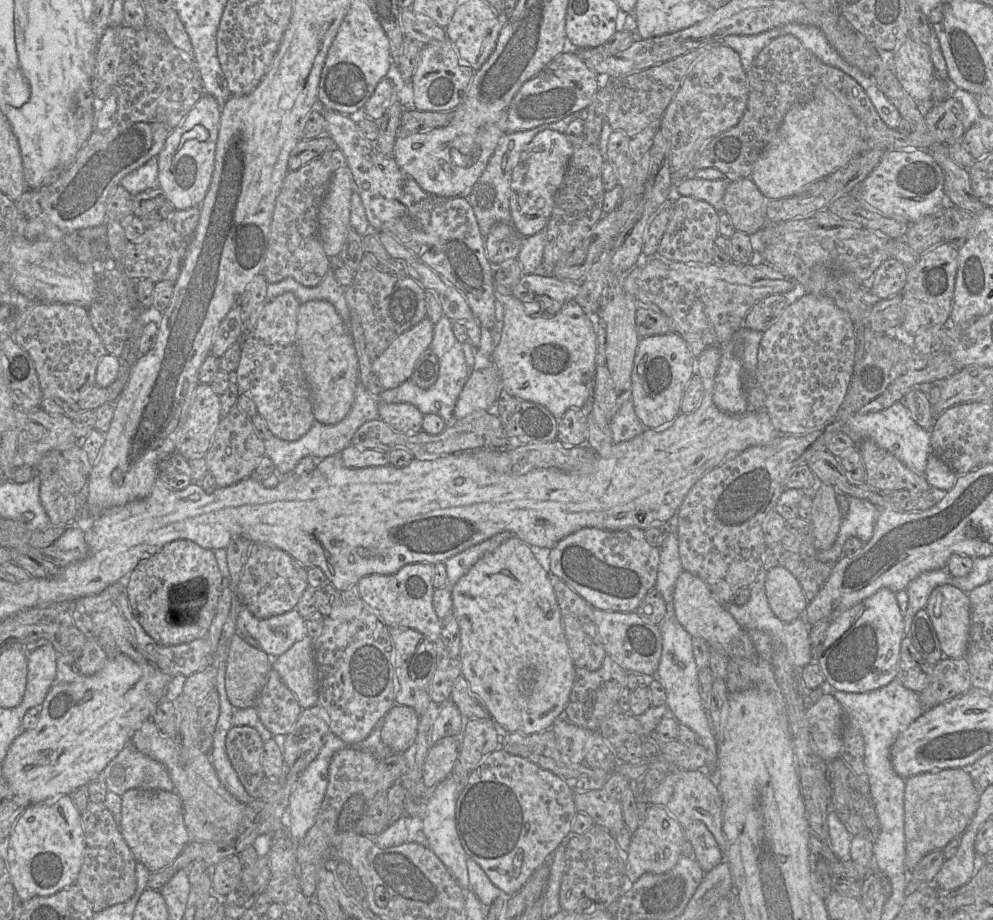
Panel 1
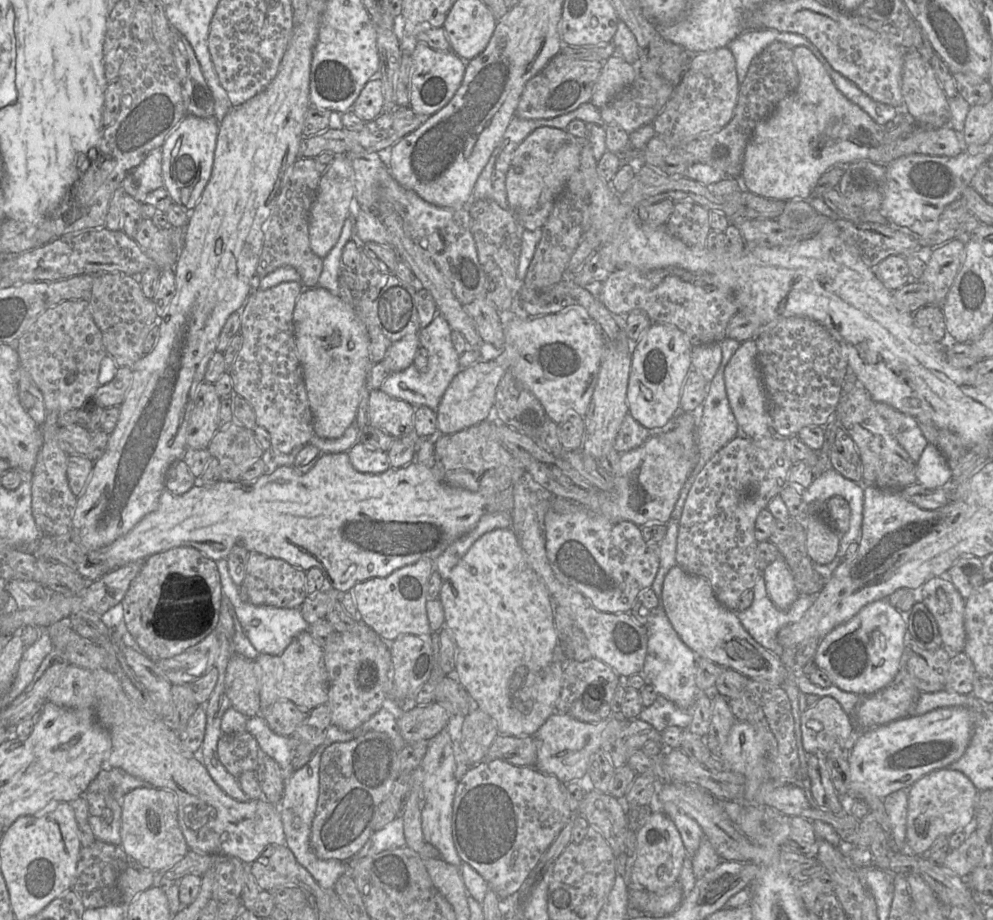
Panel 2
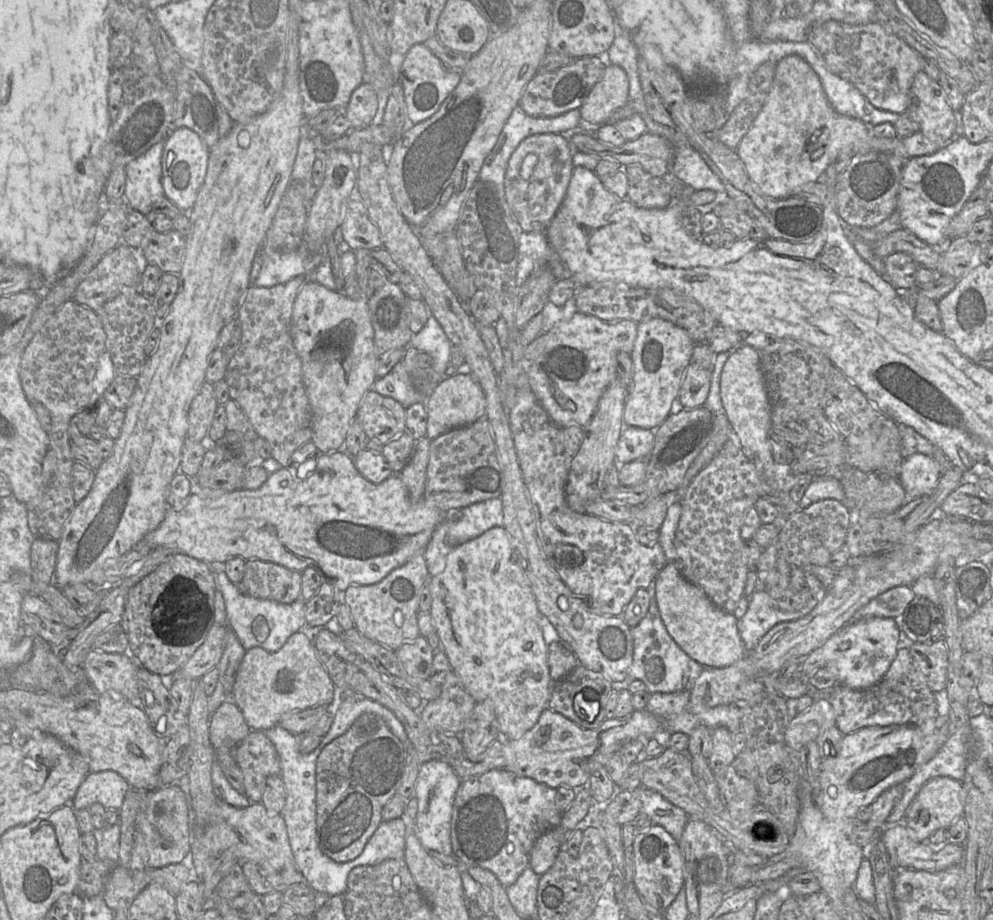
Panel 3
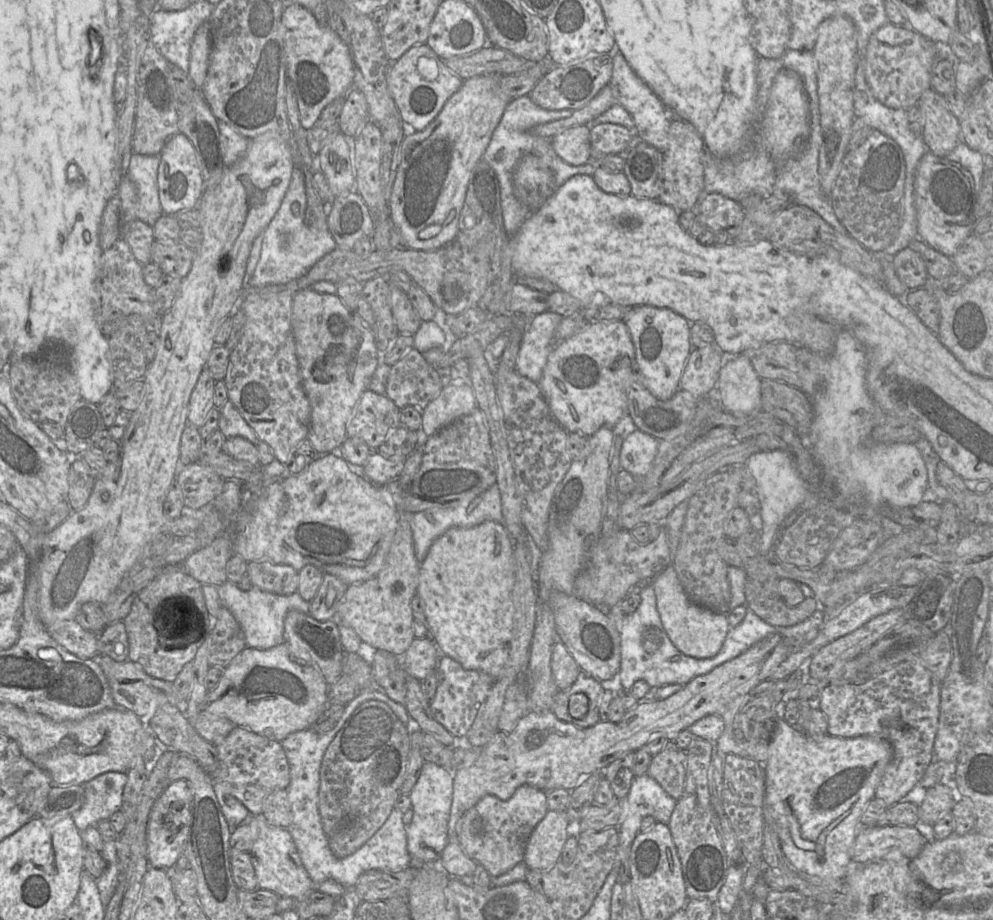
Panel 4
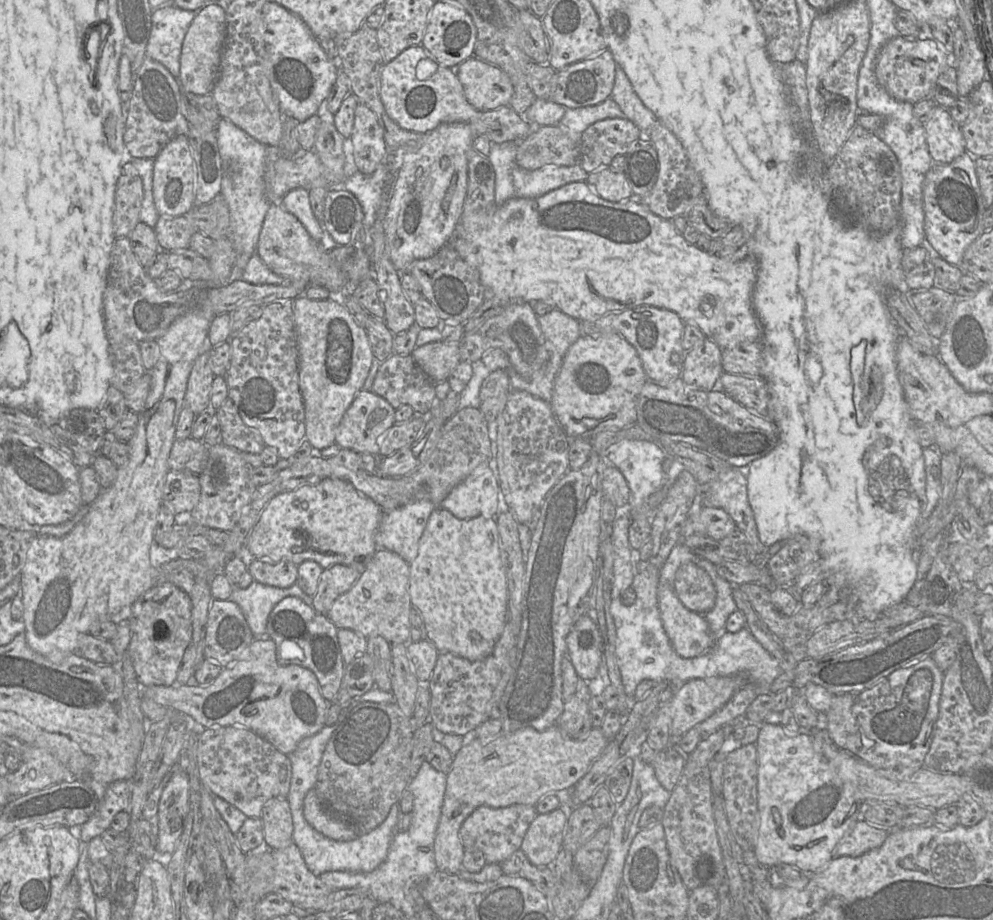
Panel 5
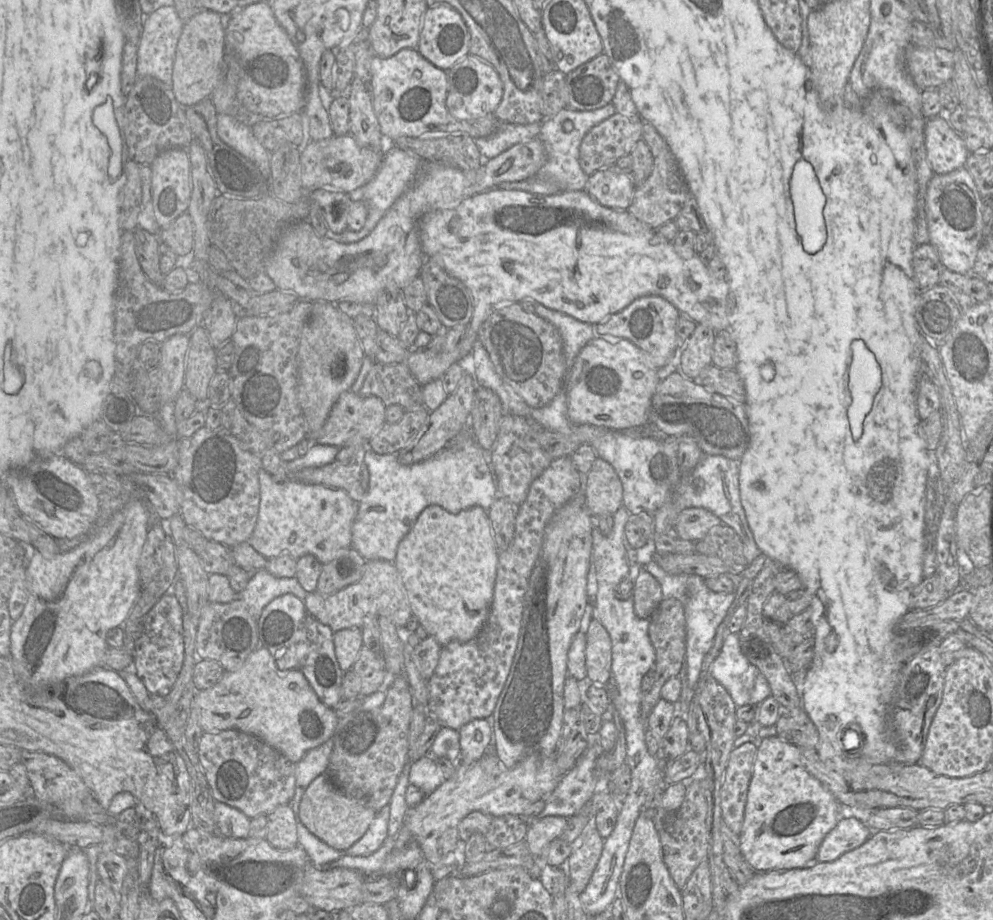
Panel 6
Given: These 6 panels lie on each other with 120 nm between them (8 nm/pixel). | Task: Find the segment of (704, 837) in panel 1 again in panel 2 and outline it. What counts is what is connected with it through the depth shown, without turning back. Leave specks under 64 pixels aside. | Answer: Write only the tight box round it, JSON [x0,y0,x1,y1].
[649,801,704,857]

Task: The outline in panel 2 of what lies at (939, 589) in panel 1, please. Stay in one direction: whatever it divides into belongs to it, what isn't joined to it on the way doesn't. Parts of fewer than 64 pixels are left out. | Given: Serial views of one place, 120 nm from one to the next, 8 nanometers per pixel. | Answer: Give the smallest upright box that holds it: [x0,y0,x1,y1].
[917,577,965,655]

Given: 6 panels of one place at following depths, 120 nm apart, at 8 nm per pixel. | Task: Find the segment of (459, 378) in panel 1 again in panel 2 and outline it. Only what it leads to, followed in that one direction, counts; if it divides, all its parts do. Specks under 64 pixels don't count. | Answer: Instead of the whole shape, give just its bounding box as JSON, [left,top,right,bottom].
[380,314,463,412]

